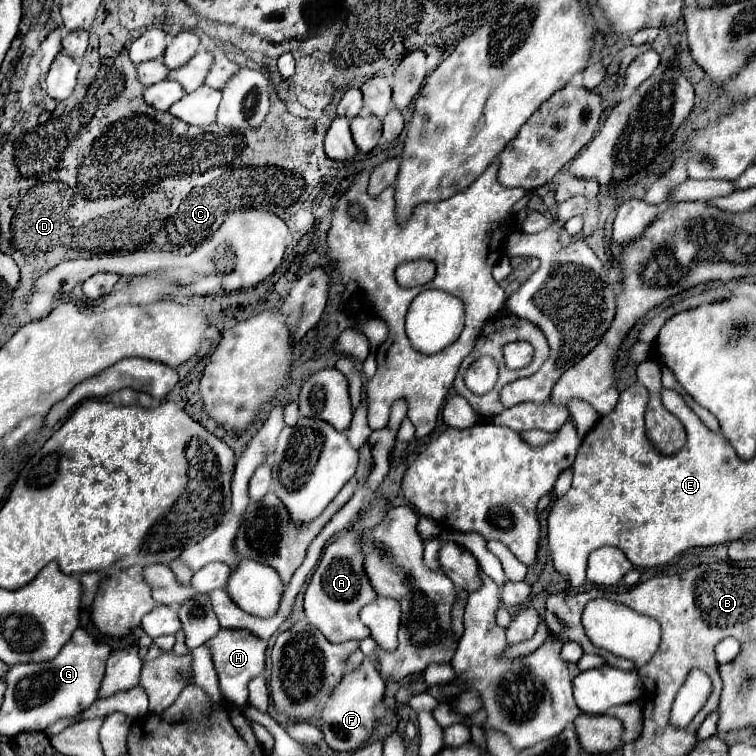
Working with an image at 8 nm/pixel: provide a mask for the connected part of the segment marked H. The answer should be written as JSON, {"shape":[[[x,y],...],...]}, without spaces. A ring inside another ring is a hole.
{"shape":[[[221,628],[205,646],[211,648],[213,664],[215,664],[217,676],[219,676],[219,688],[221,688],[221,694],[225,696],[225,700],[231,704],[237,704],[237,706],[245,706],[247,704],[247,684],[255,676],[259,676],[265,668],[267,642],[257,638],[249,630],[225,630],[225,628]]]}

